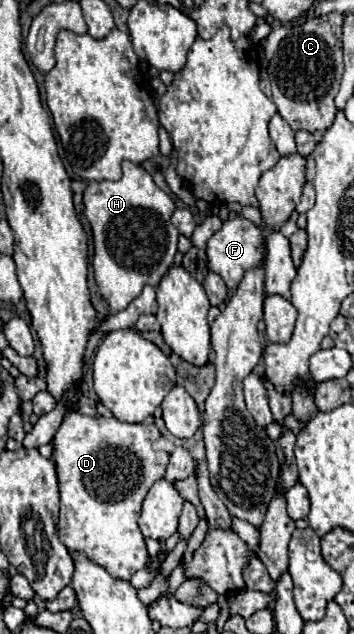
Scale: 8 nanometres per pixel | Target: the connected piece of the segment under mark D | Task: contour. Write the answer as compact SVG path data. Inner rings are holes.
M77 410L65 414L55 438L53 458L59 476L61 490L61 512L59 512L59 538L69 550L85 552L93 562L103 566L111 576L129 580L137 570L147 566L147 548L143 534L139 532L137 518L141 514L141 502L147 488L165 474L169 460L167 452L155 450L153 442L159 438L155 424L127 424L117 418L89 418Z

